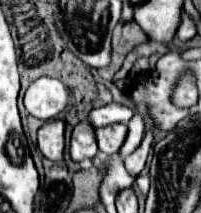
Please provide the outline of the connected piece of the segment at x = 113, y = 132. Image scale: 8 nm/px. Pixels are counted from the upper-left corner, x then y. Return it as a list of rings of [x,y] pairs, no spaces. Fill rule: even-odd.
[[[116,123],[116,125],[108,125],[108,127],[102,127],[102,129],[96,129],[96,141],[98,141],[98,149],[106,155],[114,155],[124,139],[126,139],[126,125],[122,123]]]

